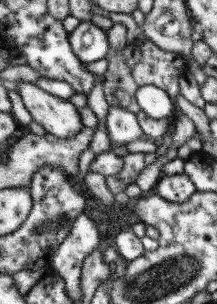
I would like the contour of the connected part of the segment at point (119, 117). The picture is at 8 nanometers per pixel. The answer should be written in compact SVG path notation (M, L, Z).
M109 106L106 116L106 127L110 138L116 145L125 145L138 141L140 135L146 133L141 128L139 115L123 107Z

